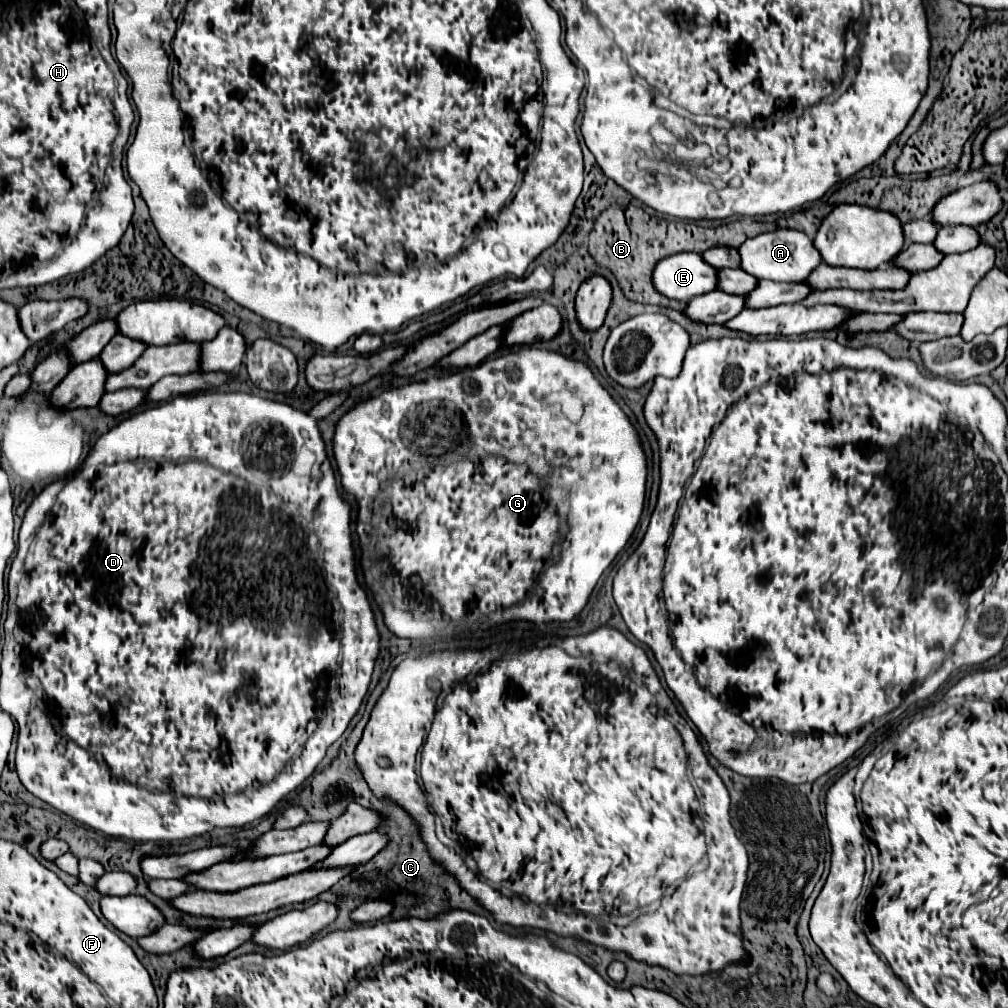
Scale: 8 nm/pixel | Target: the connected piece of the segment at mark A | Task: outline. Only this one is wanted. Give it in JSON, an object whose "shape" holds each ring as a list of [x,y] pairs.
{"shape":[[[777,228],[773,232],[759,234],[755,238],[745,240],[739,246],[741,268],[753,274],[759,280],[775,280],[775,282],[803,282],[809,274],[821,264],[821,254],[817,254],[813,240],[799,230]]]}

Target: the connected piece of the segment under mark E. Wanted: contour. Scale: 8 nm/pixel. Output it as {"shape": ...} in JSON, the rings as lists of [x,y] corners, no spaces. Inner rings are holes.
{"shape":[[[681,252],[663,258],[655,266],[653,284],[663,296],[687,302],[697,294],[717,290],[717,268],[707,264],[703,254]]]}

